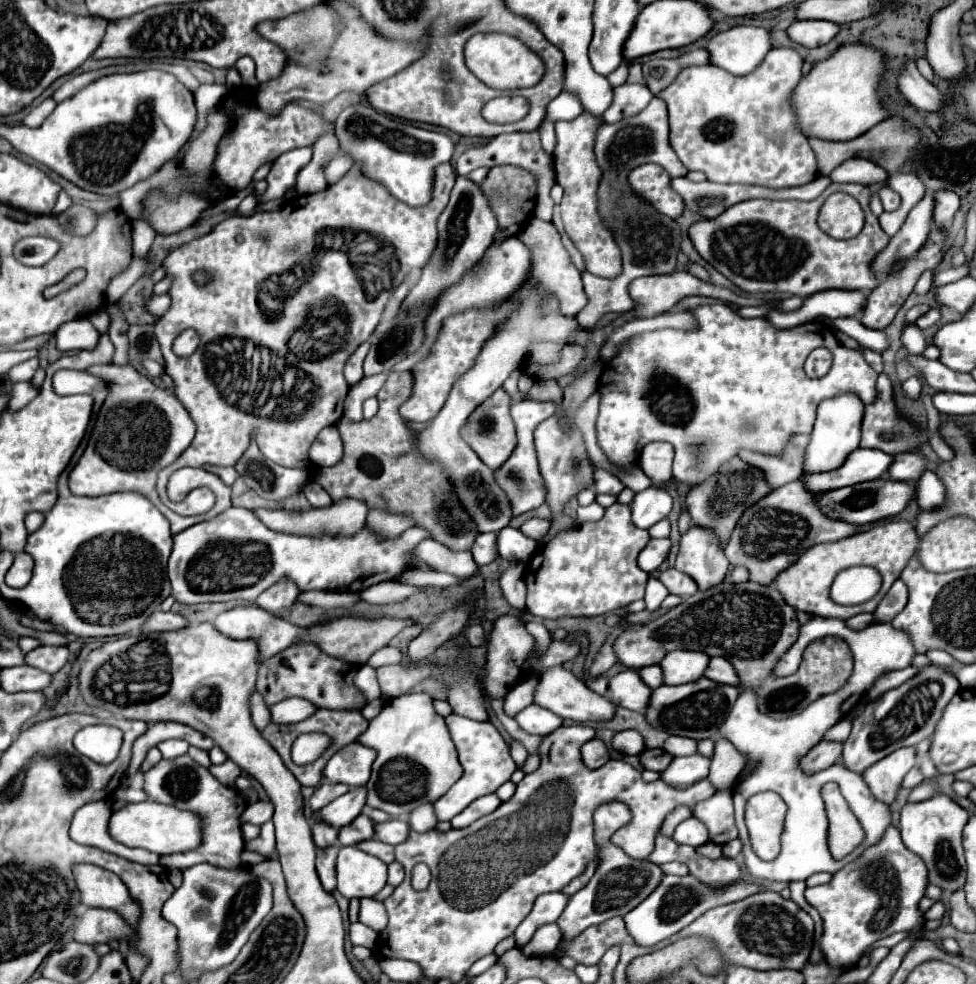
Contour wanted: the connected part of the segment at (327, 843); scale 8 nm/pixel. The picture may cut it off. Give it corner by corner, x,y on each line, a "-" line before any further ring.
315,823
313,825
313,839
315,839
315,845
325,849
325,847
331,847
331,845
339,845
337,843
337,829
325,825
325,823

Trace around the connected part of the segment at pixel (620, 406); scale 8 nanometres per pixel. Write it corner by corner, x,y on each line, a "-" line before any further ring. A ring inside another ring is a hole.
725,303
699,307
693,315
699,323
697,331
663,329
637,335
607,363
597,387
603,395
597,419
597,441
613,463
633,465
637,461
637,445
625,445
625,439
665,439
675,447
673,477
681,483
695,485
717,473
721,463
737,455
743,447
779,455
791,435
813,431
817,405
829,397
855,393
865,405
877,399
877,373
859,351
841,345
829,325
811,321
781,331
769,327
765,319
743,319
-
817,347
829,347
833,351
833,367
825,377
809,379
803,363

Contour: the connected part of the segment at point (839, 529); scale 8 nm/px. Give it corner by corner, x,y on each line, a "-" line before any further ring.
797,479
771,491
765,499
749,507
739,519
725,549
725,557
729,559
729,563
733,567
745,567
749,571
749,581
771,585
781,571
785,571
801,557
799,549
801,553
805,553
815,543
831,543
853,537
853,533
857,533
857,525
825,519
825,515
821,515
821,511
813,507
813,495
823,495
823,491
809,491
805,489
803,481

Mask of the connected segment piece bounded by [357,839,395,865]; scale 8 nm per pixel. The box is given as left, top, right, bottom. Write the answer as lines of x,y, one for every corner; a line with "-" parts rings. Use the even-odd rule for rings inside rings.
369,839
369,841
363,841
363,843
359,843
357,847
359,847
361,851
365,851
365,853
369,853
369,855
375,855
375,857
379,857
379,859
381,859
381,861
385,861
387,865
395,861
393,847
391,847
391,845
387,845
387,843
383,843
383,841

